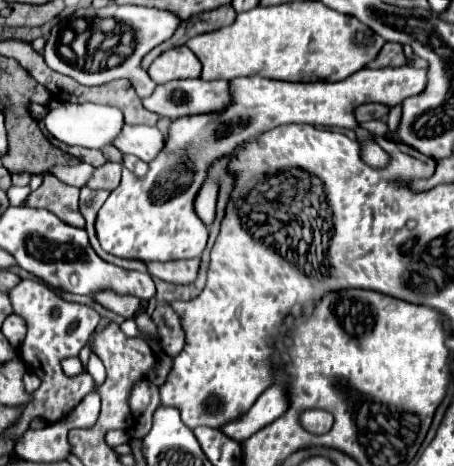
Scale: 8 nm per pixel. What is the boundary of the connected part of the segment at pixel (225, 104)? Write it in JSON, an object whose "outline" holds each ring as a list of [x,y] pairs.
{"outline":[[[197,78],[197,80],[173,80],[173,82],[167,82],[163,86],[157,86],[149,98],[143,98],[143,106],[159,116],[167,116],[173,120],[183,118],[183,116],[193,116],[193,114],[211,114],[211,112],[225,110],[233,104],[233,94],[229,88],[231,86],[227,80],[217,80],[217,82],[205,82],[201,78]]]}

